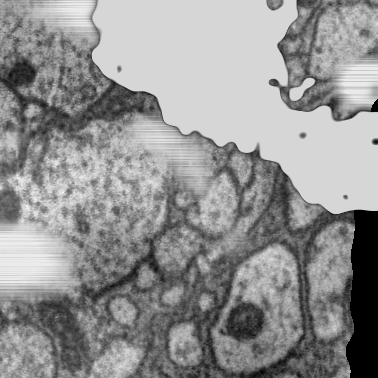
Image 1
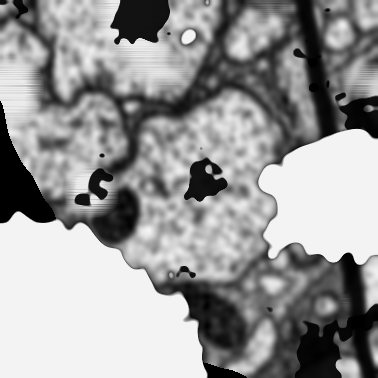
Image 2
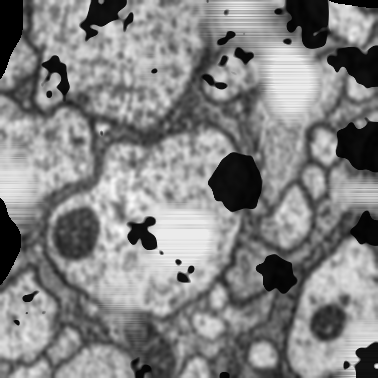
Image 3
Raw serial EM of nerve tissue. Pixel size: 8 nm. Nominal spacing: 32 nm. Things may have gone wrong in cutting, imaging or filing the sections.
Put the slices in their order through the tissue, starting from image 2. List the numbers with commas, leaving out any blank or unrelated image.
2, 3, 1

